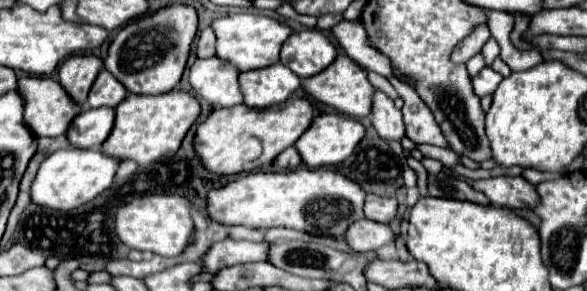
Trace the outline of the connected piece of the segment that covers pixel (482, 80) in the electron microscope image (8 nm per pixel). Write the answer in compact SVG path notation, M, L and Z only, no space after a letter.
M483 68L483 70L473 78L473 92L475 92L479 98L483 98L483 96L487 96L487 94L493 94L495 88L497 88L497 84L499 84L501 80L503 80L503 78L499 78L499 74L491 72L489 68Z

